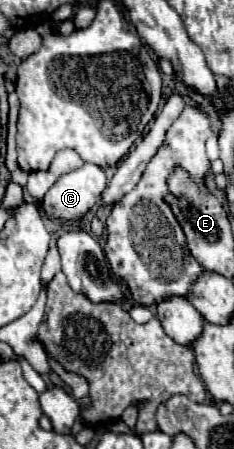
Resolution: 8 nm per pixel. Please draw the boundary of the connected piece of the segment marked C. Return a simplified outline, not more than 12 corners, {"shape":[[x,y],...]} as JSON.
{"shape":[[95,164],[63,174],[41,200],[51,218],[79,222],[101,202]]}

